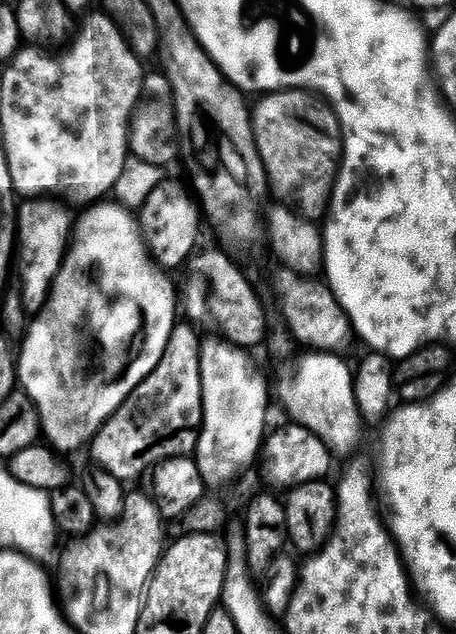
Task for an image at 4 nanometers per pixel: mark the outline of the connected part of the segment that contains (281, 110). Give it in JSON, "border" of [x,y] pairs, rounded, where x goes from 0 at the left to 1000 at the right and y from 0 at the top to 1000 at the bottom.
{"border":[[[618,140],[612,147],[572,151],[559,161],[553,181],[553,199],[566,226],[566,238],[575,244],[575,257],[583,263],[592,304],[605,309],[607,319],[621,320],[643,336],[693,352],[717,338],[728,320],[728,297],[737,293],[737,274],[746,271],[750,222],[743,215],[726,216],[708,210],[693,197],[739,196],[737,175],[711,158],[708,151],[662,140]]]}

